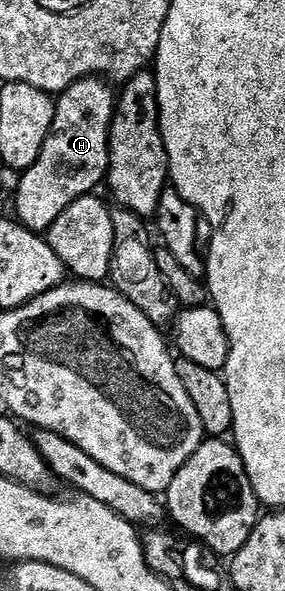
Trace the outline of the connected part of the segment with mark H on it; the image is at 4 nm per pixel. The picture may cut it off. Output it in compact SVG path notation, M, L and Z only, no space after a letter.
M89 76L70 84L55 99L56 111L52 121L52 133L49 134L46 144L42 144L42 152L38 160L30 169L19 175L20 183L16 186L16 214L21 226L34 233L43 235L74 204L74 200L89 197L96 185L103 183L108 177L108 165L110 164L110 128L112 118L116 115L117 91L112 91L111 81L100 76Z

